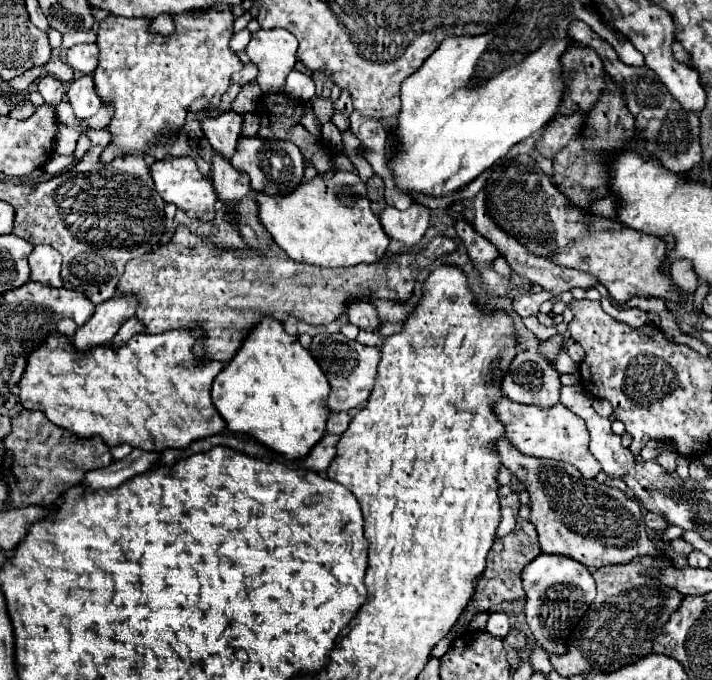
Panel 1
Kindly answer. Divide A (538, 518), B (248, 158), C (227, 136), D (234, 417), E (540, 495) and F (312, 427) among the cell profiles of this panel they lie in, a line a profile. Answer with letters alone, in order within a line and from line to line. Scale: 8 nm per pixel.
A E
B
C
D F

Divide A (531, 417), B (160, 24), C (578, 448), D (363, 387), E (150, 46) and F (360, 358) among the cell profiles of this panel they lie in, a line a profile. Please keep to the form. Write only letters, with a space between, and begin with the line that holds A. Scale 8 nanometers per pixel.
A C
B
D F
E

